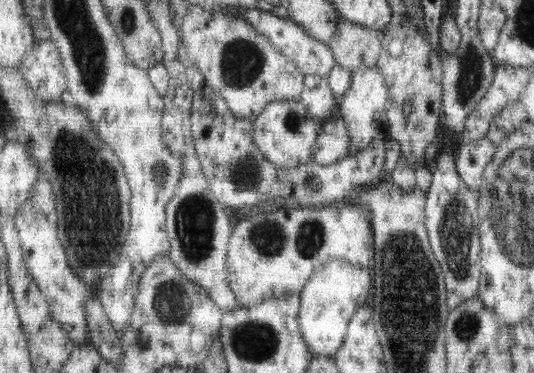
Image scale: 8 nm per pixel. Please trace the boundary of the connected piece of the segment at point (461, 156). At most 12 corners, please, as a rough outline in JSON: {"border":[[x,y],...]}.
{"border":[[461,142],[456,170],[474,198],[497,145]]}

